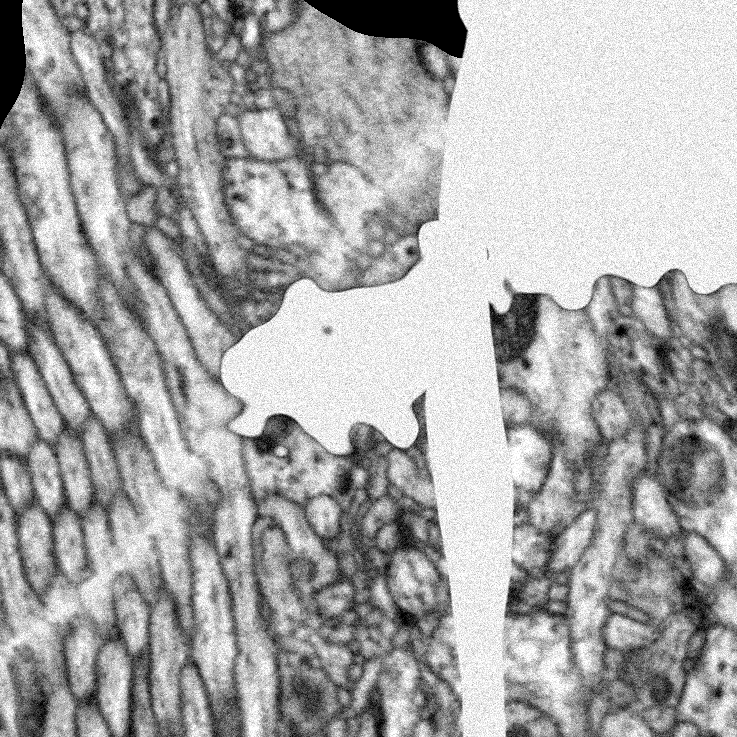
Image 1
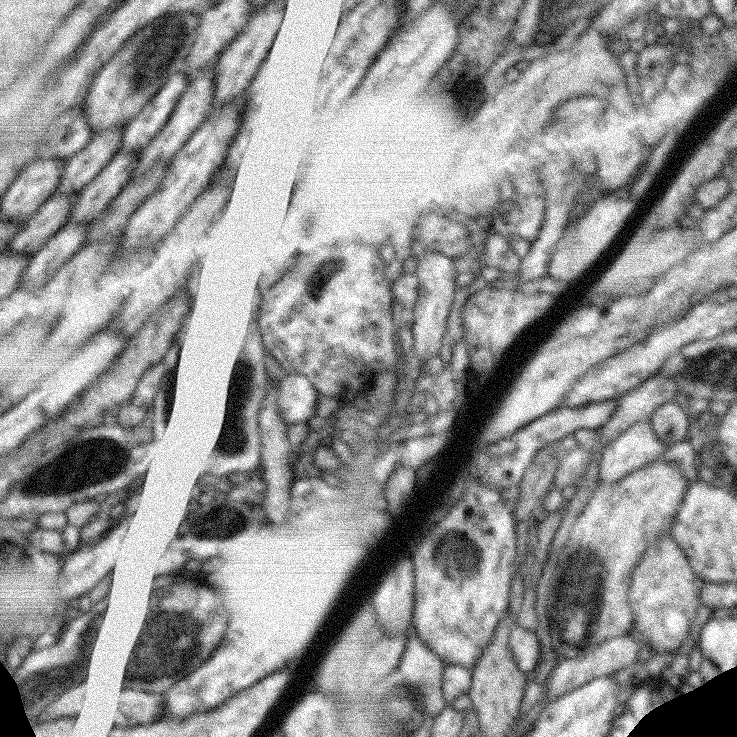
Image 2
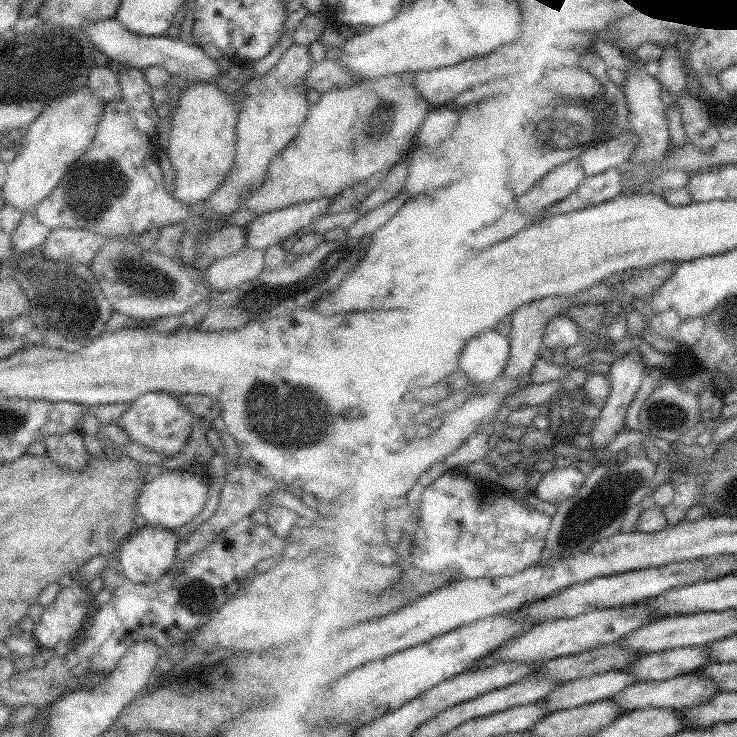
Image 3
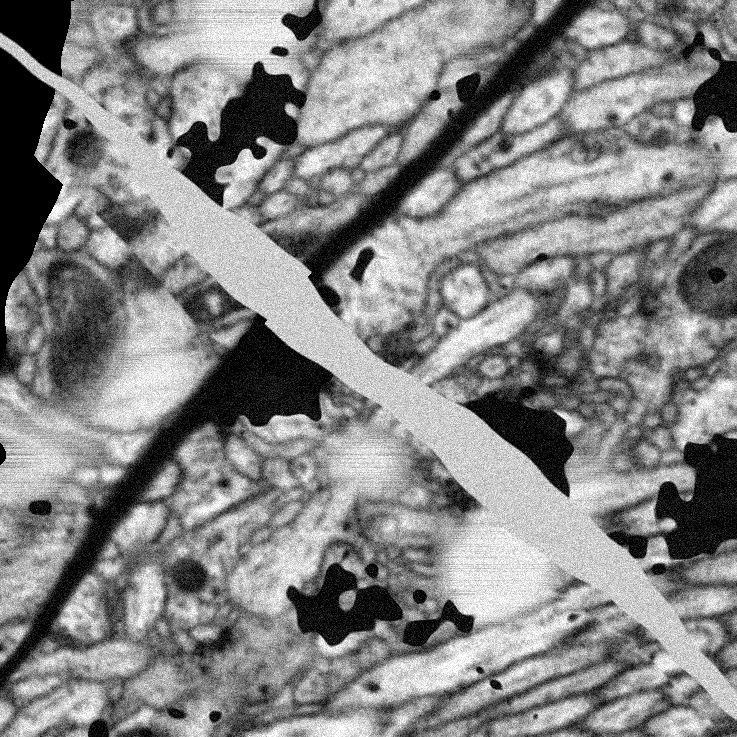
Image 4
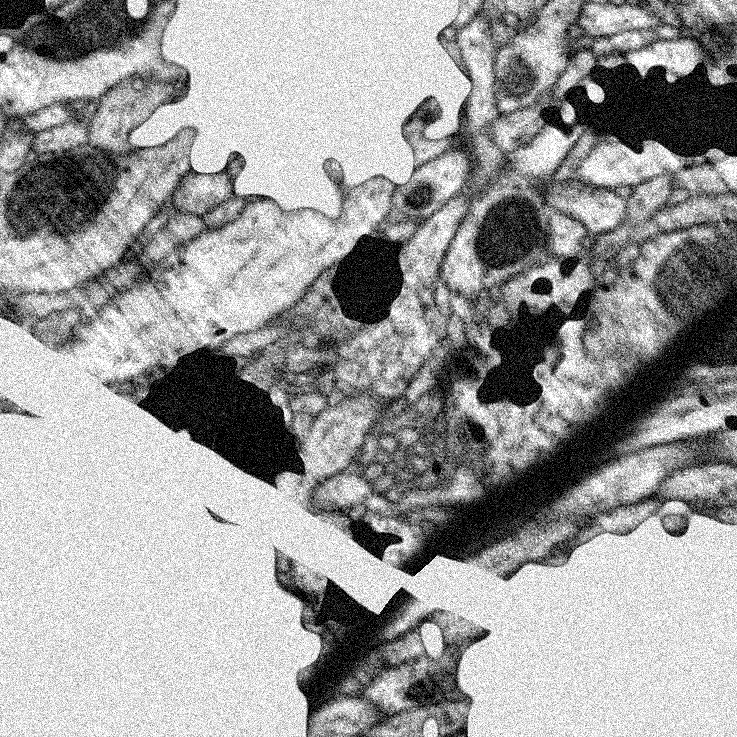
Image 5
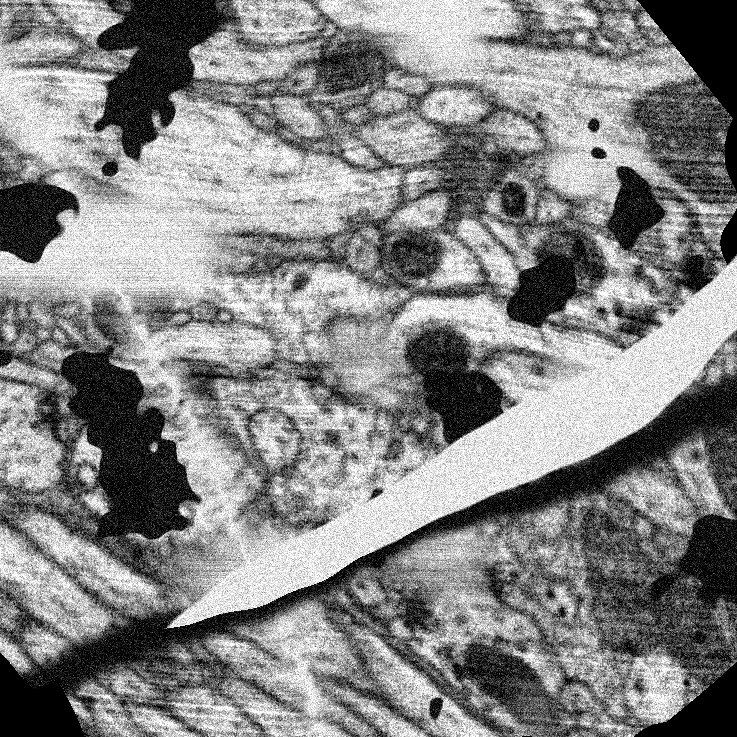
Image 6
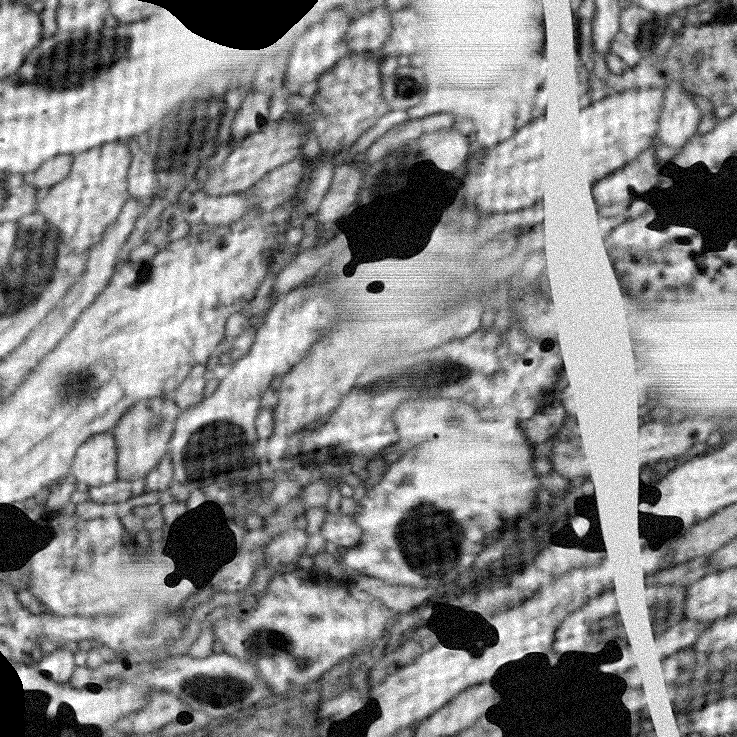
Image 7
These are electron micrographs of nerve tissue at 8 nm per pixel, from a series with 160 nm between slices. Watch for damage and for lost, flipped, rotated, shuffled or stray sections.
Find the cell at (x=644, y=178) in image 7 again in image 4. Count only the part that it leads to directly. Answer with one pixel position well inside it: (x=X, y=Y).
(x=544, y=276)

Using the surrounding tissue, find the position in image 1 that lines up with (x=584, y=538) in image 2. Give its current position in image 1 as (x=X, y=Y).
(x=728, y=345)

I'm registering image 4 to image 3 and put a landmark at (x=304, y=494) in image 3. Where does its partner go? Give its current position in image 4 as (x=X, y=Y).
(x=307, y=464)

